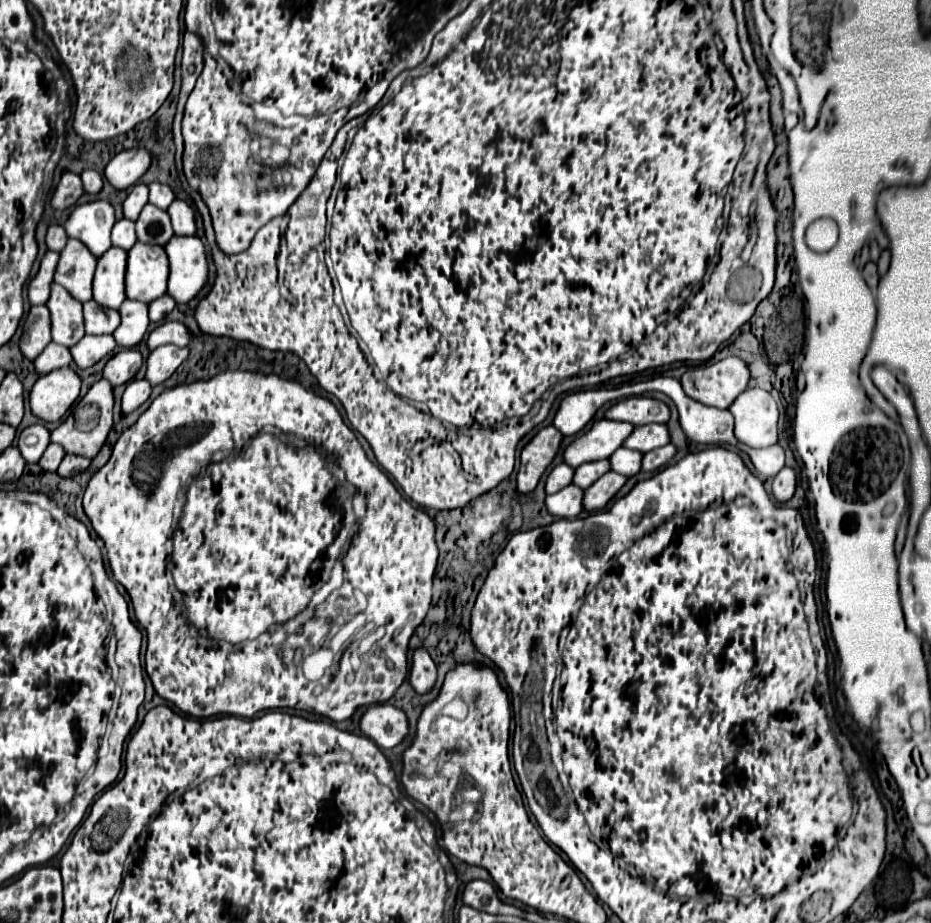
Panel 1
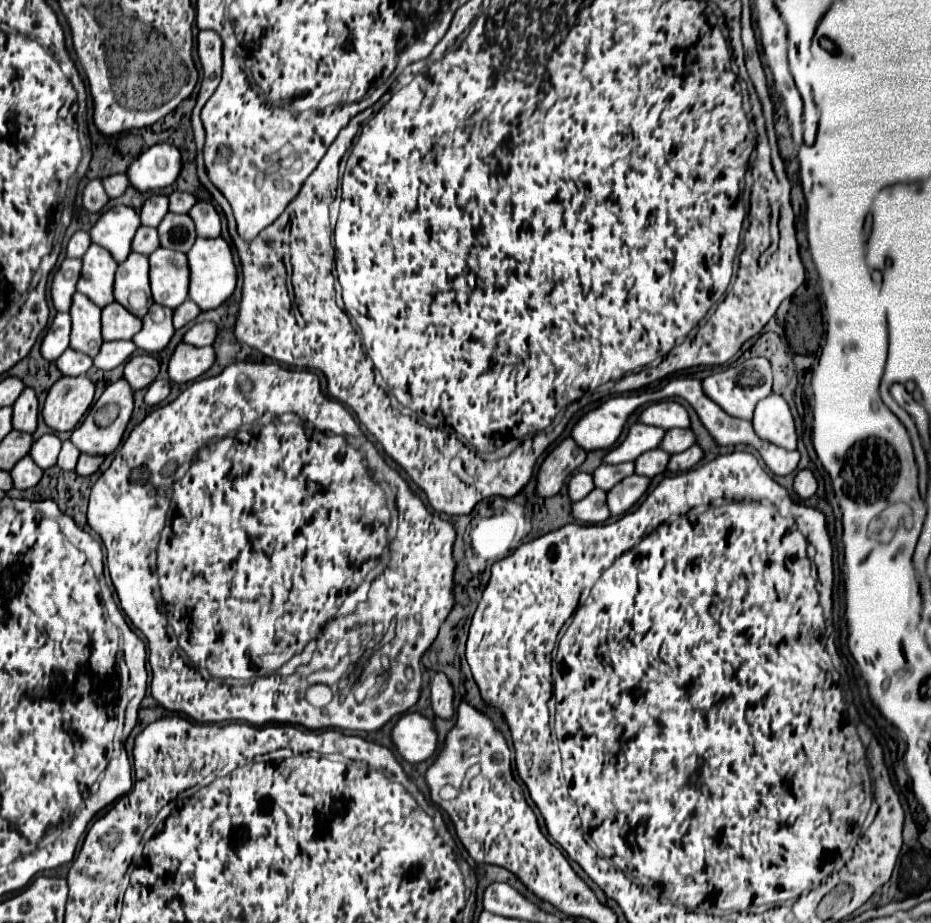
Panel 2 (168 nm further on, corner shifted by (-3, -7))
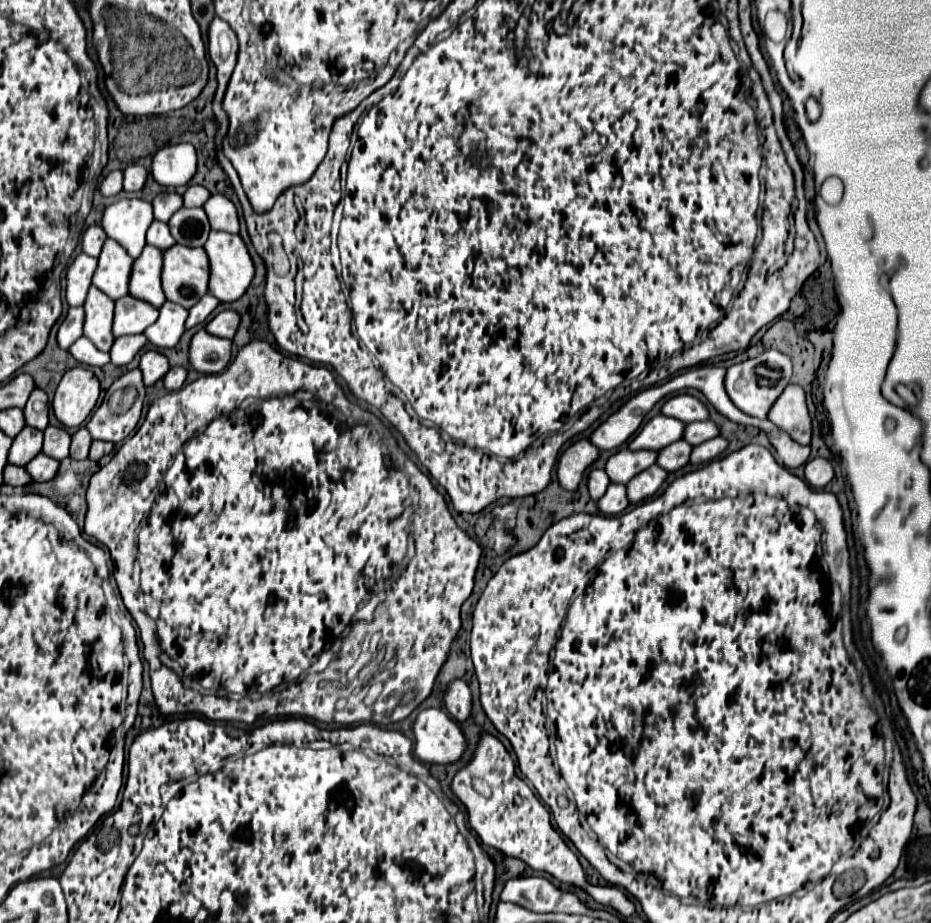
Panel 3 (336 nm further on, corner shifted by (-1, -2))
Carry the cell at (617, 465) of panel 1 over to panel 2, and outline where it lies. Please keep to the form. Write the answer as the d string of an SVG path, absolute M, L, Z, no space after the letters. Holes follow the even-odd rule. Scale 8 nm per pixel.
M658 448L658 450L652 450L652 452L644 452L644 456L640 456L636 460L636 474L654 478L656 474L666 472L668 460L670 460L670 454L666 450Z

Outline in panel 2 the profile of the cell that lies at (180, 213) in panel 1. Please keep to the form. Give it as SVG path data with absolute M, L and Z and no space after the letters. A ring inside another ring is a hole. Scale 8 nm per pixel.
M198 202L192 212L188 212L192 220L196 220L196 232L202 238L218 238L222 234L220 214L210 202Z

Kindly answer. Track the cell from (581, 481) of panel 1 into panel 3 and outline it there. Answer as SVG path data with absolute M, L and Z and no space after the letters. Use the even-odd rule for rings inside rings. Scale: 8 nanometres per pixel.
M622 449L606 461L604 471L606 471L606 475L610 475L612 483L628 483L634 475L638 475L646 467L654 465L656 455L658 455L656 451L646 451L646 449L642 449L642 451Z

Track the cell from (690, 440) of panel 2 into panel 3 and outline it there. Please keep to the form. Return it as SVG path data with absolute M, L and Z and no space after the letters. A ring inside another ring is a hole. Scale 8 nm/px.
M698 421L698 423L688 423L684 431L684 441L690 445L700 445L702 441L708 441L710 437L718 435L718 427L712 421Z

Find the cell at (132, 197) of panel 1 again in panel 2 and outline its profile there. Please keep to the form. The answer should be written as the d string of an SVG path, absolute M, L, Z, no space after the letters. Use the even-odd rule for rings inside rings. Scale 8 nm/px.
M152 194L144 202L140 218L142 218L144 226L154 226L156 228L166 214L168 214L168 196L164 196L164 194Z

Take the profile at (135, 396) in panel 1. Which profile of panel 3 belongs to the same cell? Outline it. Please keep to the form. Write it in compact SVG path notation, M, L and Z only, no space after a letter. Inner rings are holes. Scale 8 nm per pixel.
M174 367L174 369L170 369L166 375L164 375L164 387L168 389L168 391L176 391L176 389L180 389L182 385L184 385L184 379L186 379L186 367Z

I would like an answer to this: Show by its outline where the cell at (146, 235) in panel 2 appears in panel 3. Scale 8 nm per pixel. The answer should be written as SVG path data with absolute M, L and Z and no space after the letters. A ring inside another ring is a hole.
M152 221L152 225L146 231L146 243L154 245L154 247L160 247L162 251L168 249L168 247L172 247L174 239L170 237L168 225L162 223L162 221Z

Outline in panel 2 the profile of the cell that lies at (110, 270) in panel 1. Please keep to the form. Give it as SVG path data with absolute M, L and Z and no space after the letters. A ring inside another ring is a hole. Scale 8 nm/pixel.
M132 252L132 256L128 256L128 260L122 262L116 272L116 302L124 304L124 308L138 318L144 318L150 310L150 304L154 304L148 270L148 256Z

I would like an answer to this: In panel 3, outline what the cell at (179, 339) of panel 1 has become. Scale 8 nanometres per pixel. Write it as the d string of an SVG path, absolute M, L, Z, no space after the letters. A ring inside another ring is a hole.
M222 311L212 321L208 321L204 329L210 335L232 339L234 333L236 333L236 329L238 329L238 323L240 323L240 315L236 311Z

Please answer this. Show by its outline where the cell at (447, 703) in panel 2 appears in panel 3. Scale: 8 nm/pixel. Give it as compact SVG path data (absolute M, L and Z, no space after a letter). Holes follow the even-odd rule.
M454 679L448 683L444 691L444 705L456 721L464 721L470 715L470 697L470 689L464 681Z

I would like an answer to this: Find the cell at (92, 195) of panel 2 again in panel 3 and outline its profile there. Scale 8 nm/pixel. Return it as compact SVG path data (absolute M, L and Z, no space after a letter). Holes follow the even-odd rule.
M112 171L108 173L102 183L100 183L100 193L102 197L114 197L116 193L122 191L122 171Z

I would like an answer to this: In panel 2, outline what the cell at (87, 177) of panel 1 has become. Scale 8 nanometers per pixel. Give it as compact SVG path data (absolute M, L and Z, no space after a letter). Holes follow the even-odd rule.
M124 174L108 176L108 178L104 178L102 182L104 182L104 188L106 188L106 192L108 192L110 198L120 198L120 196L126 192L126 188L130 186L128 176L124 176Z

